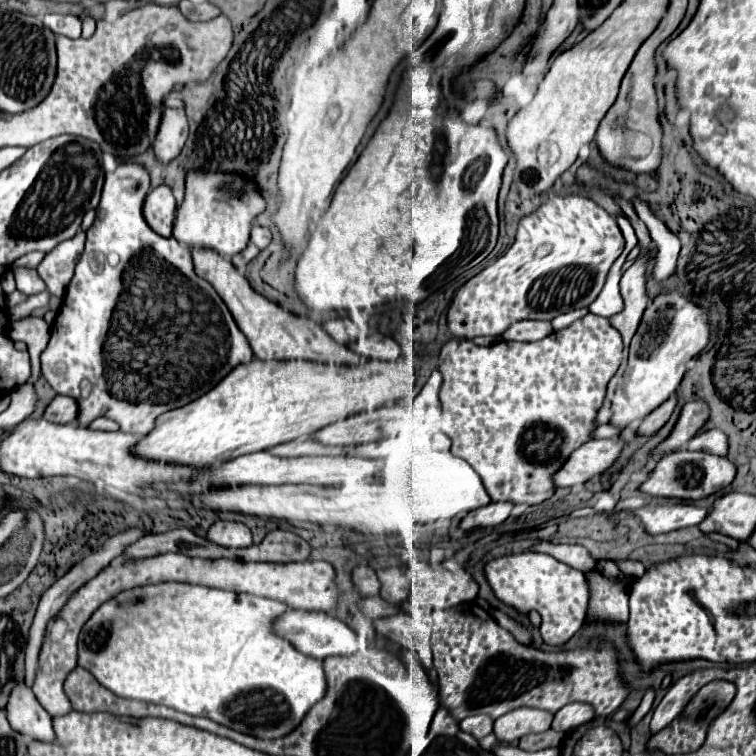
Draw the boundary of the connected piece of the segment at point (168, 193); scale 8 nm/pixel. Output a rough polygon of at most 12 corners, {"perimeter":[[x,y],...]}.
{"perimeter":[[166,185],[150,189],[146,223],[172,237],[176,199]]}

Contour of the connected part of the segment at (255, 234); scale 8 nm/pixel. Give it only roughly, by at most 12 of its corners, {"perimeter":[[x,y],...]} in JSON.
{"perimeter":[[252,227],[250,241],[266,249],[272,239],[270,229]]}

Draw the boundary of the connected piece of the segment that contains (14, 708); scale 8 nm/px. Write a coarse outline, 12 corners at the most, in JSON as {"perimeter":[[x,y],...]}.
{"perimeter":[[14,687],[6,705],[12,729],[54,743],[52,717],[32,689]]}

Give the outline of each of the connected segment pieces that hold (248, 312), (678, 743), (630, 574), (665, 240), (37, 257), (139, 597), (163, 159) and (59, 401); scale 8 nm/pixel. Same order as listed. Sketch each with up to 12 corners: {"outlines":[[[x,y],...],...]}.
{"outlines":[[[214,251],[194,269],[260,361],[348,365],[362,357],[258,295]],[[710,681],[650,741],[662,753],[696,751],[706,727],[734,697]],[[618,561],[626,579],[644,575],[644,565],[638,561]],[[640,199],[634,201],[654,245],[652,279],[672,277],[680,243]],[[30,253],[16,259],[12,267],[36,269],[44,255]],[[126,589],[82,627],[118,697],[280,739],[328,689],[278,599]],[[162,115],[154,141],[156,161],[168,165],[188,137],[186,115]],[[58,395],[46,409],[52,423],[74,423],[78,403]]]}

